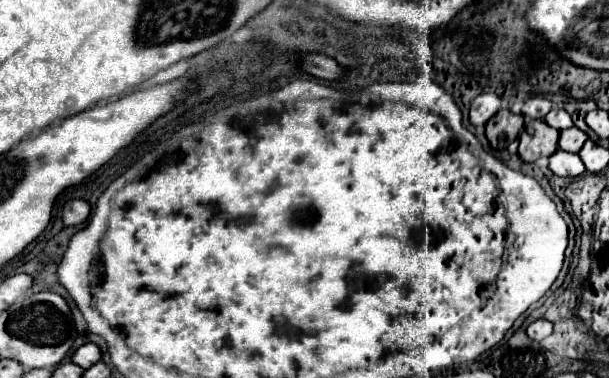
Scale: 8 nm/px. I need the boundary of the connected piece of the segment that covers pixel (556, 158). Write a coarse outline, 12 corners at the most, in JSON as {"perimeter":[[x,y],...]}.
{"perimeter":[[562,149],[550,157],[558,177],[578,177],[586,171],[578,155]]}

